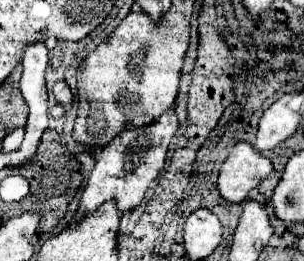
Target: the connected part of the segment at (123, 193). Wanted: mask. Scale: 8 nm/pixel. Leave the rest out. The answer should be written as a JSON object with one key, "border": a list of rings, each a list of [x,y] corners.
{"border":[[[166,109],[154,123],[142,127],[142,129],[126,129],[118,133],[100,153],[94,165],[94,171],[88,179],[88,185],[80,199],[82,213],[96,211],[102,203],[116,199],[118,209],[130,211],[136,205],[140,205],[144,193],[148,191],[150,183],[160,175],[166,161],[168,145],[178,129],[178,117],[174,109]]]}

